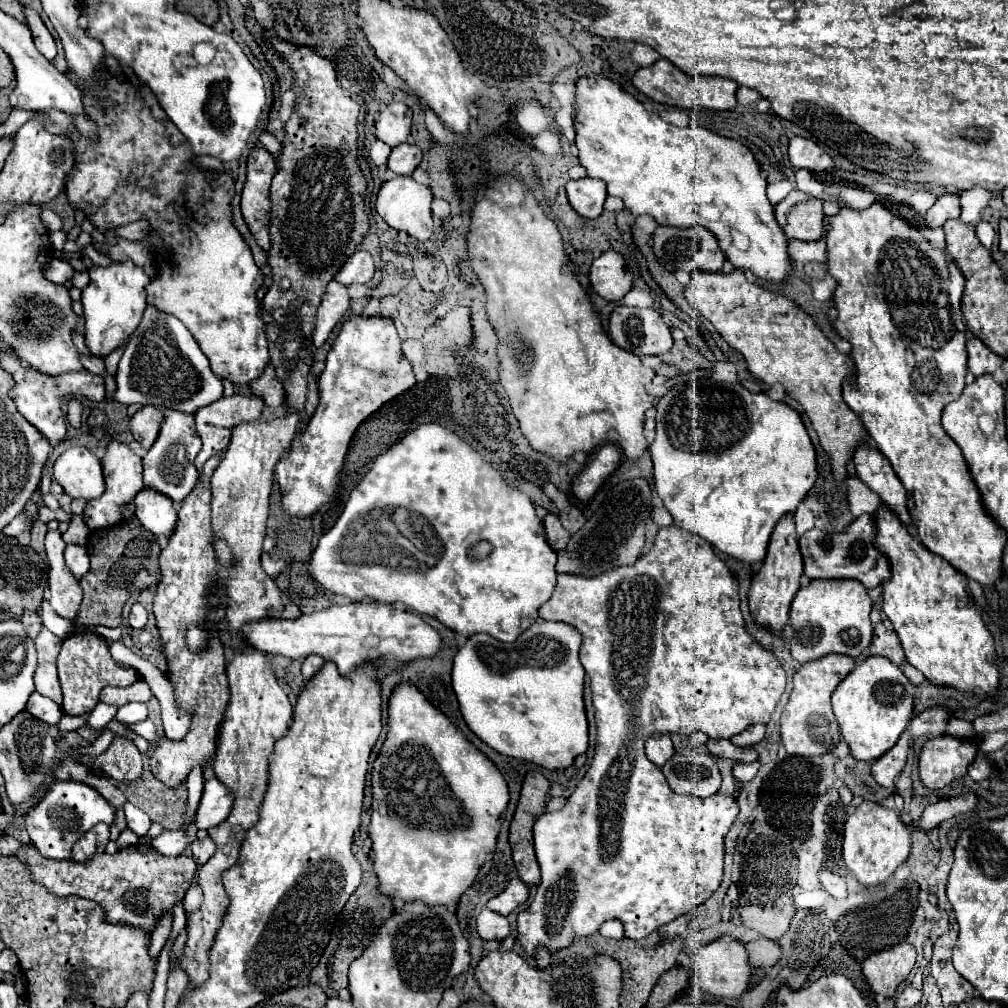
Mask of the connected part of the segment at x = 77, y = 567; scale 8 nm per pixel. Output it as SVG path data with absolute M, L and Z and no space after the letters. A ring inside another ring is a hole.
M68 545L66 551L64 551L64 559L66 559L66 565L68 565L68 569L72 571L72 575L76 579L82 579L88 573L88 569L90 569L86 547Z

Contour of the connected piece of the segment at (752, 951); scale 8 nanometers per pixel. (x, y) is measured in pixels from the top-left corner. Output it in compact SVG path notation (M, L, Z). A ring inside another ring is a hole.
M760 937L756 941L746 943L746 951L750 955L750 965L752 967L762 967L762 969L774 967L780 961L780 955L782 955L780 943L772 941L772 939L766 939L766 937Z

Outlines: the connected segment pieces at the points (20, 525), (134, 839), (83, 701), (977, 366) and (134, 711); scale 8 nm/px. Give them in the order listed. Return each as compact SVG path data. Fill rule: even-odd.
M24 509L16 519L12 519L12 523L8 523L4 527L4 535L10 535L10 537L16 537L20 533L26 533L32 529L32 521L28 519L28 511Z
M125 828L121 832L121 836L116 840L117 846L122 849L124 847L128 847L130 845L137 845L138 844L138 836L136 833L130 831L130 829Z
M82 629L82 631L72 631L64 641L62 641L62 649L58 655L58 677L60 677L60 685L62 685L62 695L64 695L64 703L62 703L62 711L66 715L84 715L88 711L92 711L98 705L98 695L104 687L130 687L132 683L138 681L138 671L128 667L124 669L122 665L118 665L110 651L108 645L104 643L104 639L100 639L100 635L96 635L90 629Z
M970 337L966 341L966 351L968 351L968 371L974 377L994 373L1002 365L1002 357L990 351L978 337Z
M126 703L118 709L116 719L122 719L122 723L132 725L148 719L148 707L144 703Z

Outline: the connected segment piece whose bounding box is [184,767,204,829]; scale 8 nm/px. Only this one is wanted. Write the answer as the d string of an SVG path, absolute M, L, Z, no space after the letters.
M194 767L186 779L186 787L188 787L188 811L186 811L186 819L184 819L184 829L192 823L200 795L202 795L202 785L204 785L204 775L200 767Z

